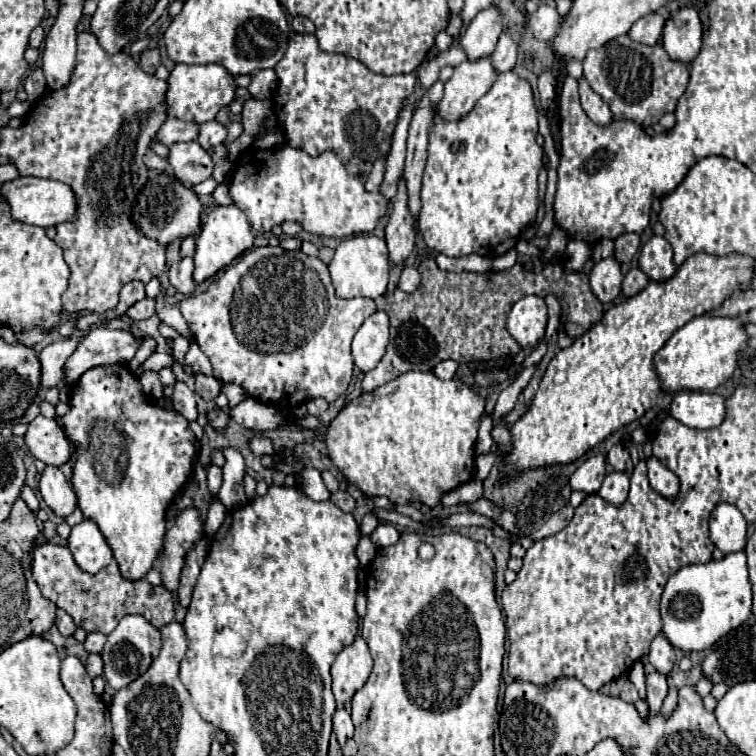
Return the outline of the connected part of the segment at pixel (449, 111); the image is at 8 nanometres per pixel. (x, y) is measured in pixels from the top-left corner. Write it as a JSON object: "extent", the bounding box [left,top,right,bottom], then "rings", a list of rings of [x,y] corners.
{"extent":[437,57,497,121],"rings":[[[489,57],[479,61],[463,61],[445,83],[445,95],[439,101],[437,115],[447,121],[459,121],[491,89],[495,77],[497,73],[493,71]]]}

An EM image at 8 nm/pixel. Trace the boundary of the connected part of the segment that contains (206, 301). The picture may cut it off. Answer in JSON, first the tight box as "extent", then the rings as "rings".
{"extent":[179,245,377,411],"rings":[[[269,245],[245,251],[227,269],[217,273],[217,279],[207,291],[185,297],[179,309],[199,349],[209,357],[213,377],[225,383],[237,383],[245,387],[253,399],[287,411],[315,397],[333,403],[347,391],[353,373],[351,339],[361,323],[377,311],[373,299],[353,297],[345,301],[335,297],[329,269],[319,257]]]}

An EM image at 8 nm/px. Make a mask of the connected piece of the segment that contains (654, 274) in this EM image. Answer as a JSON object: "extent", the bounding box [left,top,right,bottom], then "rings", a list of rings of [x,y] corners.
{"extent":[639,235,677,281],"rings":[[[653,235],[639,253],[639,269],[651,281],[667,281],[675,275],[677,267],[673,263],[673,249],[665,241],[665,237]]]}

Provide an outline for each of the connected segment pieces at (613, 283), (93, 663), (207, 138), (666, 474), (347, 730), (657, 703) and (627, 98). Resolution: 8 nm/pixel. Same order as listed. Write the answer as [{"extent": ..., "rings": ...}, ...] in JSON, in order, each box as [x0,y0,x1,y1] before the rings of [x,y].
[{"extent":[589,257,623,303],"rings":[[[607,257],[607,259],[597,261],[591,269],[589,279],[591,279],[591,289],[599,297],[599,301],[611,303],[621,293],[623,273],[621,273],[619,261],[615,257]]]},{"extent":[85,653,103,679],"rings":[[[91,653],[91,655],[87,657],[85,667],[87,667],[87,673],[89,673],[89,677],[91,677],[91,679],[101,677],[101,675],[103,675],[103,661],[101,661],[101,655]]]},{"extent":[199,121,227,151],"rings":[[[207,121],[207,123],[203,123],[201,125],[201,129],[199,129],[199,145],[205,149],[205,151],[209,151],[213,145],[217,145],[217,143],[223,143],[225,141],[225,137],[227,137],[227,129],[225,129],[225,125],[221,125],[219,121]]]},{"extent":[647,457,679,501],"rings":[[[651,457],[647,461],[647,467],[649,467],[649,481],[651,481],[651,487],[663,495],[665,499],[673,501],[677,499],[677,493],[679,493],[679,477],[669,471],[665,465],[661,465],[655,457]]]},{"extent":[333,705,353,747],"rings":[[[343,705],[337,707],[335,711],[335,717],[333,717],[333,733],[337,735],[337,741],[339,745],[343,747],[345,741],[349,737],[353,737],[353,723],[351,723],[351,715],[347,713],[347,709]]]},{"extent":[647,671,667,717],"rings":[[[653,671],[647,675],[647,703],[649,703],[649,717],[657,715],[661,709],[663,699],[667,697],[667,679]]]},{"extent":[583,35,689,127],"rings":[[[621,35],[601,49],[591,49],[583,61],[591,89],[611,107],[615,119],[629,119],[641,127],[655,125],[665,113],[675,111],[677,99],[689,83],[689,67],[669,59],[661,45],[641,45]]]}]

